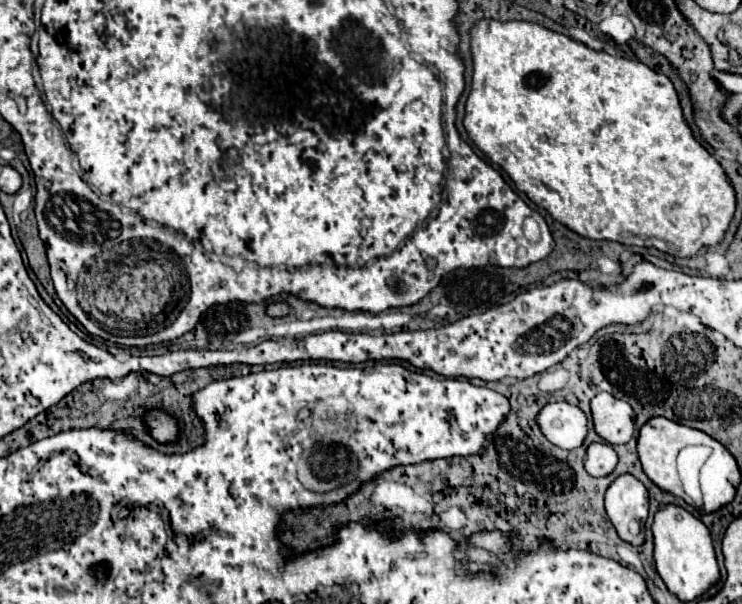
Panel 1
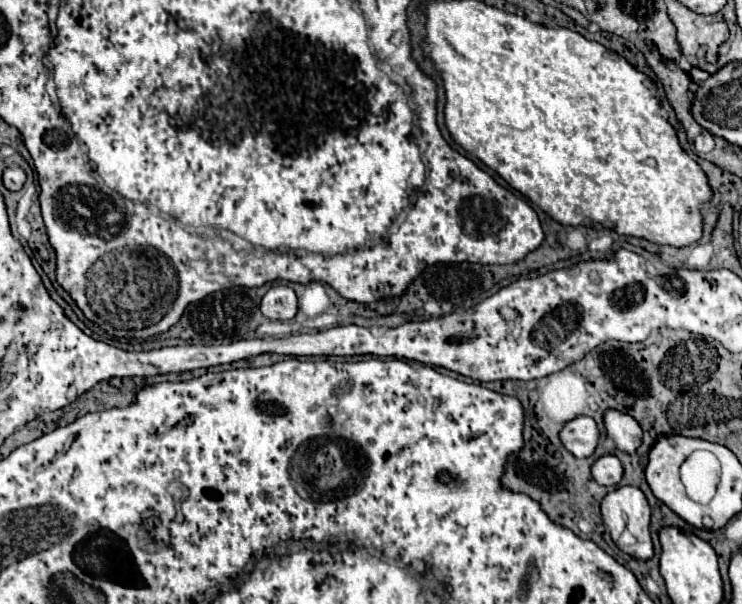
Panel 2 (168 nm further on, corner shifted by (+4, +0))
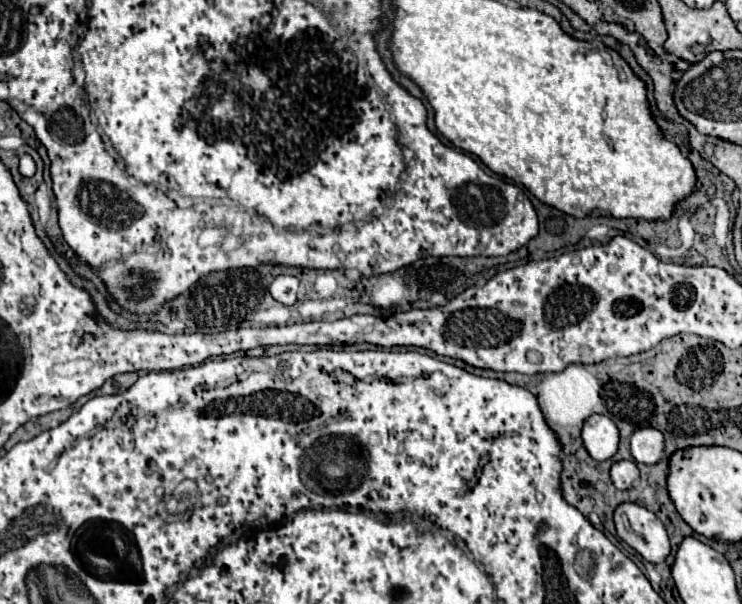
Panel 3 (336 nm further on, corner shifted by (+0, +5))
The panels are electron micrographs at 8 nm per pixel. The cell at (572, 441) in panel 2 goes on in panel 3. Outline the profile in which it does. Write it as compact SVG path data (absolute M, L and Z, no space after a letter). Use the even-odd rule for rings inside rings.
M594 414L584 422L580 438L582 438L582 444L588 450L588 454L600 462L608 460L616 454L618 440L620 440L616 424L602 414Z

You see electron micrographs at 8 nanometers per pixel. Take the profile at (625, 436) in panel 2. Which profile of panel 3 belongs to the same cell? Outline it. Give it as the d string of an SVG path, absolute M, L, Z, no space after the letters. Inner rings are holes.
M638 428L630 436L630 452L636 462L654 464L664 450L664 436L654 428Z

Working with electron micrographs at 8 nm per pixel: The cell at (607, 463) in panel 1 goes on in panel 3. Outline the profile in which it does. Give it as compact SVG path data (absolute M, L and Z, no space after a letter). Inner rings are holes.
M618 460L610 468L610 478L618 490L628 490L638 478L638 466L632 460Z

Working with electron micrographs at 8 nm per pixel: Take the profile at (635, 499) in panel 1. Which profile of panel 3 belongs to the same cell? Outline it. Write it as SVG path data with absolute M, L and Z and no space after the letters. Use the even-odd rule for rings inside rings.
M622 502L614 510L614 524L618 536L632 546L644 560L658 564L670 554L670 542L660 518L636 502ZM622 516L628 518L630 532L624 528Z

